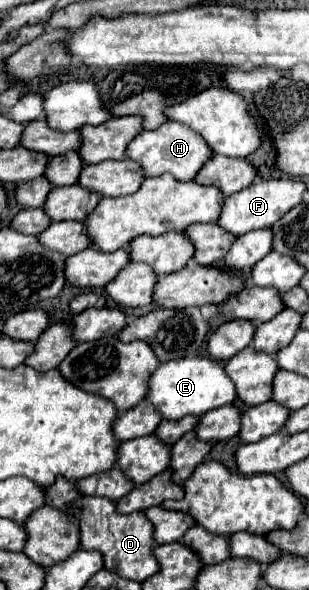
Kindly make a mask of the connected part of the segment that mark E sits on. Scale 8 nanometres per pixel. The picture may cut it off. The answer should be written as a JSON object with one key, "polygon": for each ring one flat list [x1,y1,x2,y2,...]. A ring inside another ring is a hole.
{"polygon":[[183,358,159,364,157,372,153,372,151,376,149,394,145,398,145,402,155,404,155,408,163,412,163,418,171,420,179,420,183,416,203,416,209,410,233,404,235,400,237,390,223,368,223,362,211,358]]}

